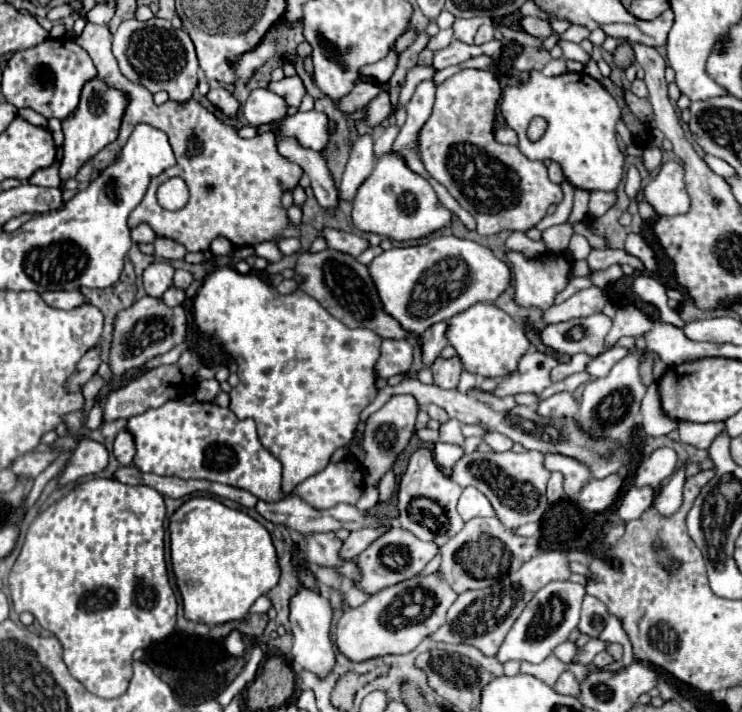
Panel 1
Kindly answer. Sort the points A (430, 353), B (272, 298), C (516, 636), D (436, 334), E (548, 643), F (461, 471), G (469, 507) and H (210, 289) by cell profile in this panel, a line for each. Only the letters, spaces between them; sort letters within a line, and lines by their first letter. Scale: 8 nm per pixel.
A D
B H
C E
F
G

